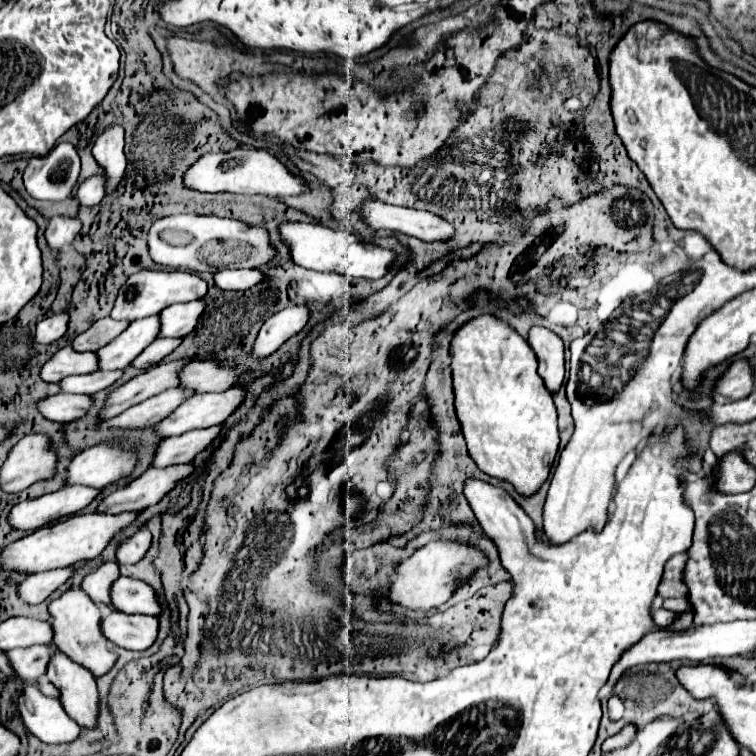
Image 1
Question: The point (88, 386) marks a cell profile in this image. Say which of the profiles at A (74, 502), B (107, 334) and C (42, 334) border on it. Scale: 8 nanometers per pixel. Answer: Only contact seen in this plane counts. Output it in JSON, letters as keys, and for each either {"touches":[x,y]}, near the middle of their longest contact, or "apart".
{"A":"apart","B":"apart","C":"apart"}

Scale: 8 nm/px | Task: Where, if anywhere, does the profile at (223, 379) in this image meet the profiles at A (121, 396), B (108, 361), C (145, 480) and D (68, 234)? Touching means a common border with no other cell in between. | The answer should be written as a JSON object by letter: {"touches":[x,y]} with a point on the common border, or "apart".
{"A":{"touches":[177,372]},"B":"apart","C":"apart","D":"apart"}

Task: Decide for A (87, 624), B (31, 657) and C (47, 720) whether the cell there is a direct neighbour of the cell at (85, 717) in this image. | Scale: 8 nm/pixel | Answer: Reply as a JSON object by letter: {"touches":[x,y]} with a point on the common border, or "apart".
{"A":{"touches":[73,659]},"B":{"touches":[48,661]},"C":{"touches":[67,714]}}

